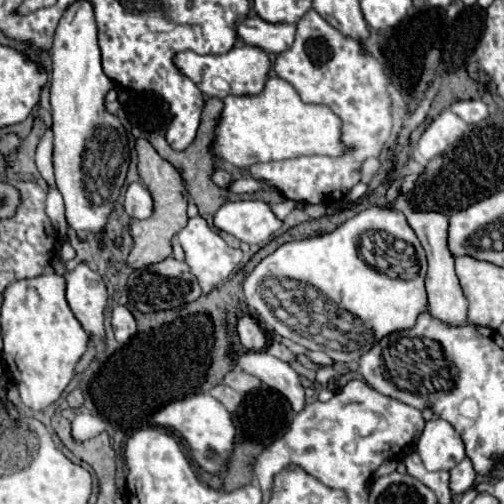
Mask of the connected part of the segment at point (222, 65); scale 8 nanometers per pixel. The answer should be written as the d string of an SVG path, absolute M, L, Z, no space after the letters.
M239 44L233 46L225 54L195 54L191 50L183 50L175 54L175 68L191 78L195 86L209 98L227 98L227 96L257 96L263 92L265 82L269 78L271 60L265 50L259 50L259 46L247 46Z

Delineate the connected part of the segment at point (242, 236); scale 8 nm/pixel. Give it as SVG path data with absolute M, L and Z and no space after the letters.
M237 200L237 202L227 202L227 204L223 204L215 212L213 224L219 230L223 230L227 234L233 234L235 238L239 238L241 242L247 242L247 244L267 242L283 226L283 222L273 214L271 204L269 202L263 202L263 200Z

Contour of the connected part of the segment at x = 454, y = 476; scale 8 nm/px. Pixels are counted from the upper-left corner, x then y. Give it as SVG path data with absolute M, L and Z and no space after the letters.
M463 458L463 462L459 462L459 466L455 466L451 470L451 490L455 494L463 494L467 492L473 484L475 484L475 470L473 470L473 462L469 458Z

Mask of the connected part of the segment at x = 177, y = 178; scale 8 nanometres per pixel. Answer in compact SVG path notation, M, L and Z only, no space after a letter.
M137 138L135 142L137 154L139 154L139 174L143 184L149 188L155 200L155 212L149 220L131 220L129 230L133 236L133 250L129 254L129 266L131 268L143 268L155 262L161 262L173 254L171 240L173 236L187 224L187 190L183 186L183 178L175 166L171 166L167 160L163 160L157 150L147 142L147 138Z

